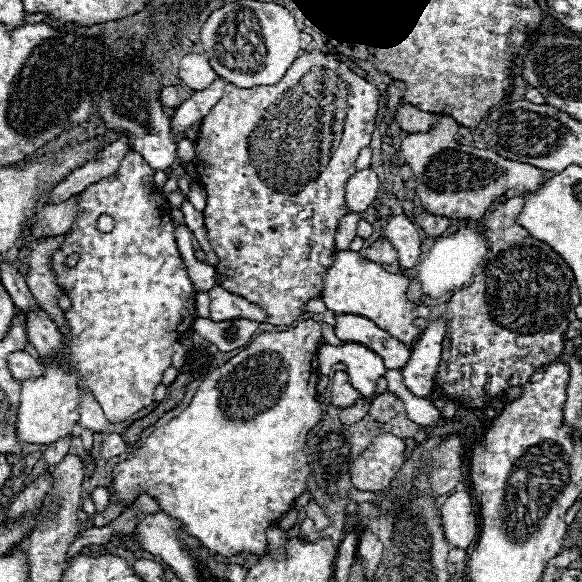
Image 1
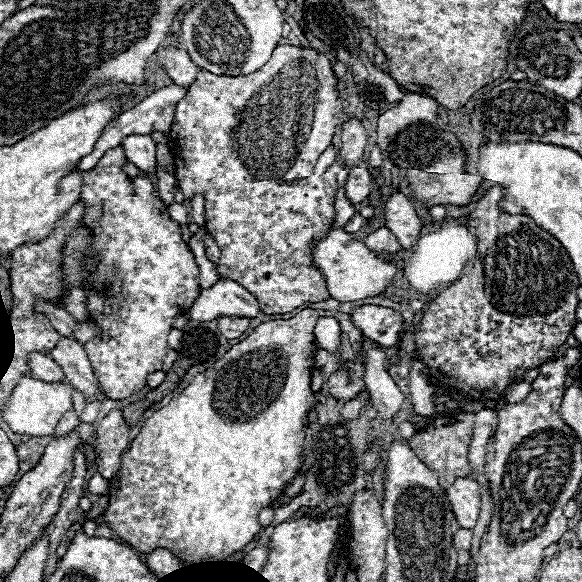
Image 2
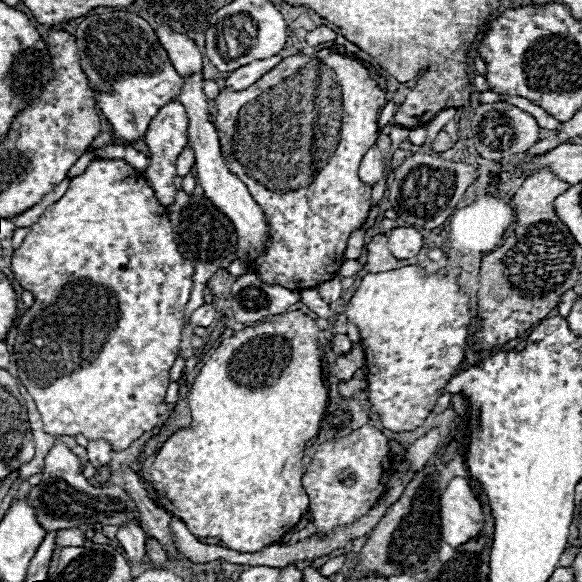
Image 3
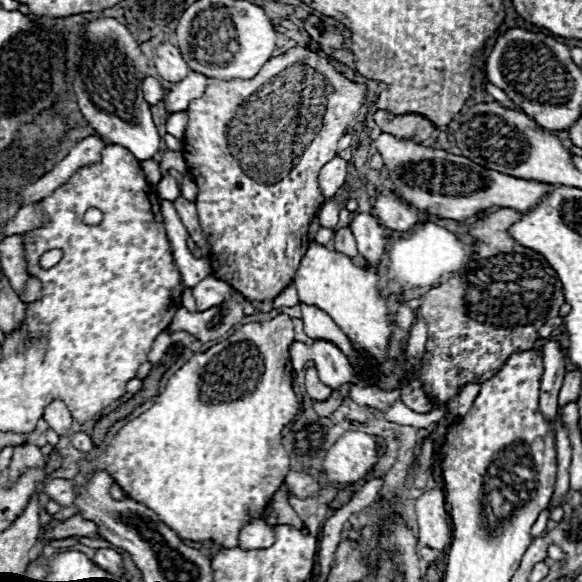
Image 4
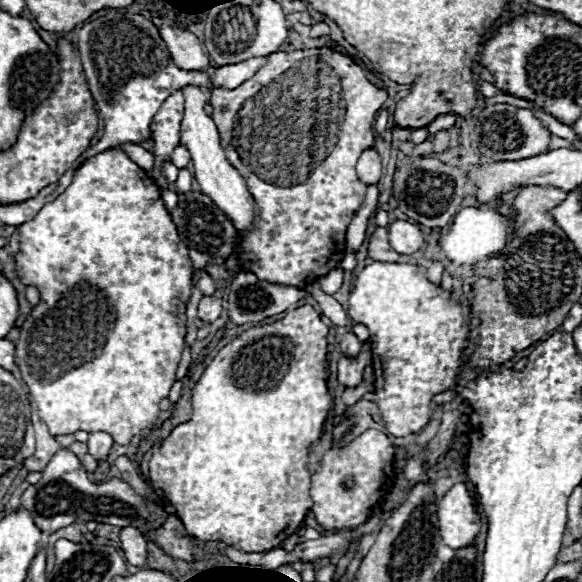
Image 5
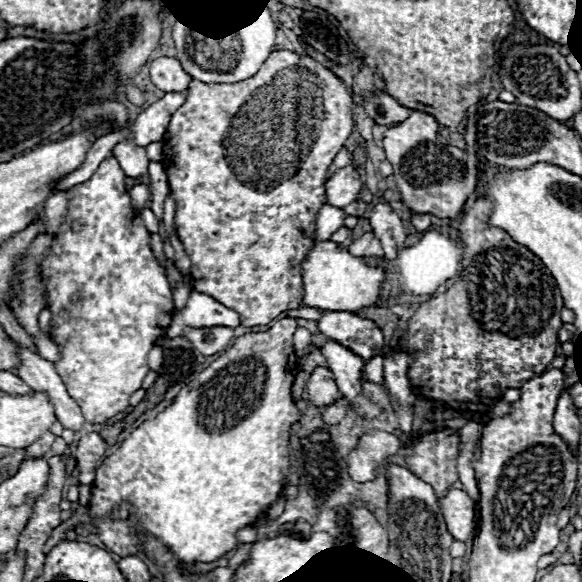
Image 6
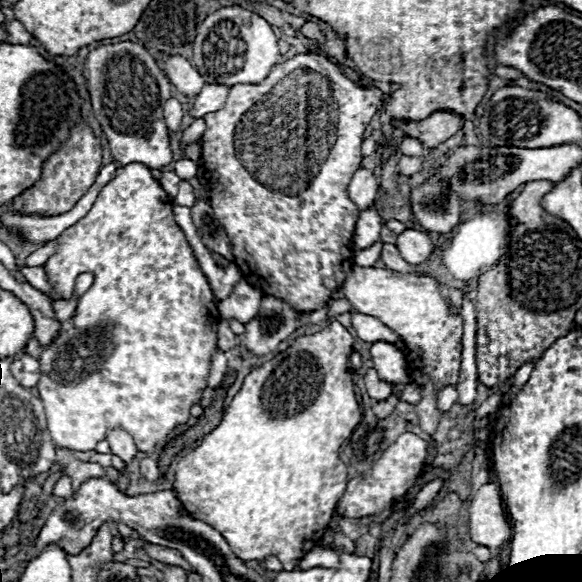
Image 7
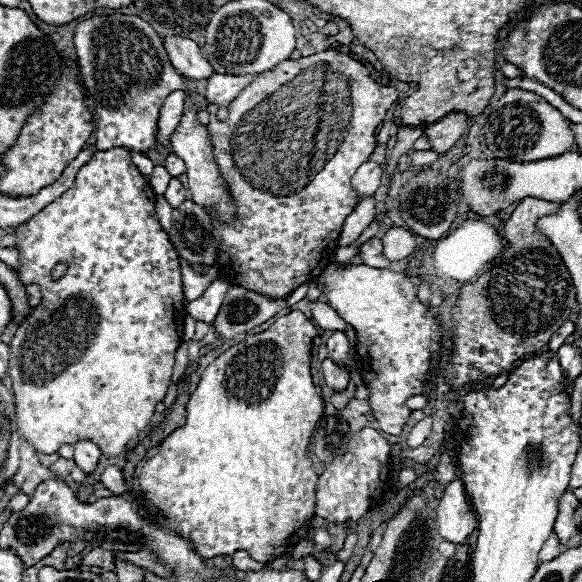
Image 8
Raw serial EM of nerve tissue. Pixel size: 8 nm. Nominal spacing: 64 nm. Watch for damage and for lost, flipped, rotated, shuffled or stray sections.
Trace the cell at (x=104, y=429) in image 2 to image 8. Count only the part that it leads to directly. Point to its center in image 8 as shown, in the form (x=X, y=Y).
(x=112, y=477)

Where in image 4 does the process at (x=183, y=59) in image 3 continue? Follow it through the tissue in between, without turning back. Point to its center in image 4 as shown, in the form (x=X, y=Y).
(x=169, y=64)

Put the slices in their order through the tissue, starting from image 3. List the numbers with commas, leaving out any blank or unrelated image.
3, 5, 8, 7, 4, 1, 6, 2

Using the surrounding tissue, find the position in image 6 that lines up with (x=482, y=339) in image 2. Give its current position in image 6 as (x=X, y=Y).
(x=464, y=357)

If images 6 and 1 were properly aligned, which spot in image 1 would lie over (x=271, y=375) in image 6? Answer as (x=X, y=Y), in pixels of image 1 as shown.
(x=290, y=377)

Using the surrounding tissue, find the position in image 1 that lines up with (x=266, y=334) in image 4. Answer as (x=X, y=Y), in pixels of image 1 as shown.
(x=290, y=339)

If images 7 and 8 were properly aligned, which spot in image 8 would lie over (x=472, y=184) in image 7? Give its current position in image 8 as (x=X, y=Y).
(x=468, y=195)

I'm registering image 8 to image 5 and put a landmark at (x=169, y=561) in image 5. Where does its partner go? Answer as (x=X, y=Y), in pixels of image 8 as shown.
(x=165, y=579)

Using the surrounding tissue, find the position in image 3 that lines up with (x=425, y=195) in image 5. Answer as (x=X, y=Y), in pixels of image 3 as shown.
(x=424, y=199)

